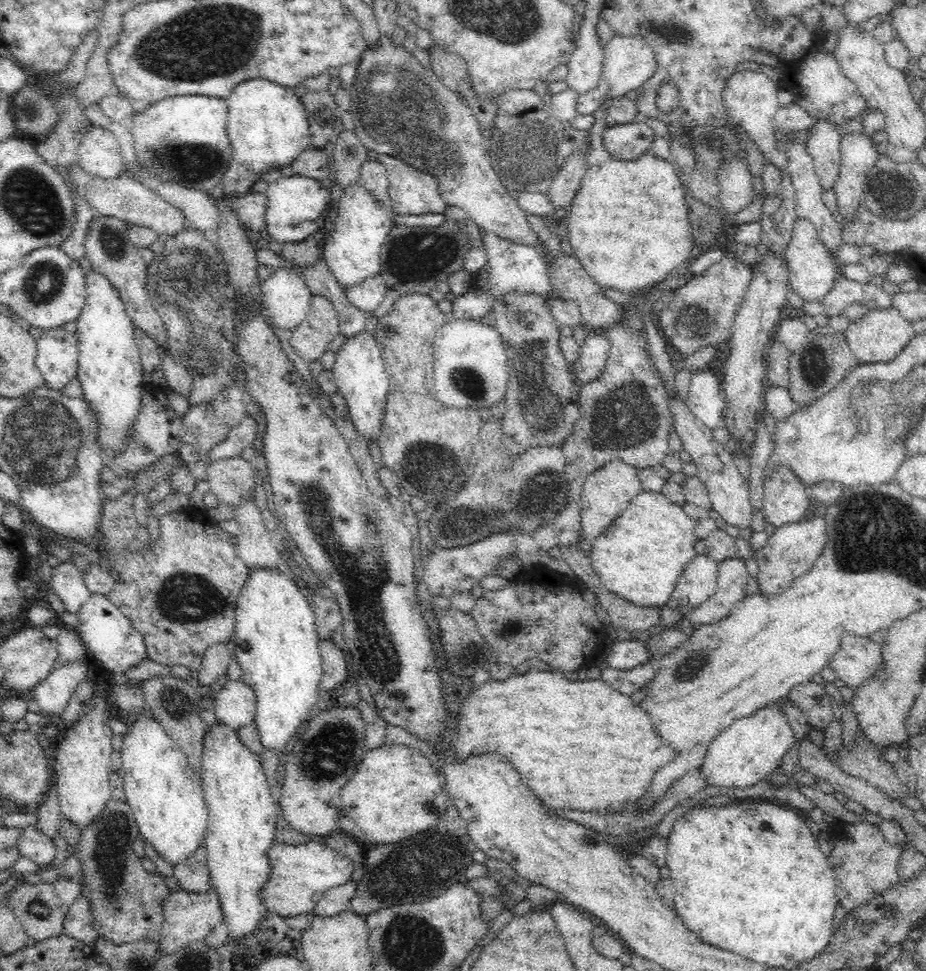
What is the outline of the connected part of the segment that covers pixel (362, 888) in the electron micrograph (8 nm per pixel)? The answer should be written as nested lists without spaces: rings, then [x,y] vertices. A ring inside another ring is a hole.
[[[448,800],[444,816],[429,829],[423,830],[420,834],[416,833],[406,840],[402,839],[398,842],[367,847],[363,863],[365,873],[362,879],[357,882],[354,898],[350,900],[350,910],[366,916],[375,910],[389,906],[426,902],[429,898],[444,894],[453,884],[465,884],[467,882],[466,868],[473,864],[472,852],[475,849],[477,849],[477,846],[474,845],[474,841],[470,840],[468,829],[466,829],[466,821],[460,817],[456,805]]]

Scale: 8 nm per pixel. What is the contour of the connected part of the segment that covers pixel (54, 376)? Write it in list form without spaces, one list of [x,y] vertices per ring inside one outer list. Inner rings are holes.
[[[62,327],[45,329],[37,342],[36,368],[42,373],[45,384],[54,389],[62,389],[77,376],[79,367],[77,338],[75,333],[66,332]]]

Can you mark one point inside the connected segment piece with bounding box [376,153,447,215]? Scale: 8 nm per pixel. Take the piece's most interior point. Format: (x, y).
(411, 190)

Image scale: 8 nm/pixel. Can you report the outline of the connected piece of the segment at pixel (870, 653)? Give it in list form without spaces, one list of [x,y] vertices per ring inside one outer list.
[[[842,633],[839,649],[828,666],[835,672],[836,678],[855,689],[881,669],[882,661],[880,643],[856,633]]]

